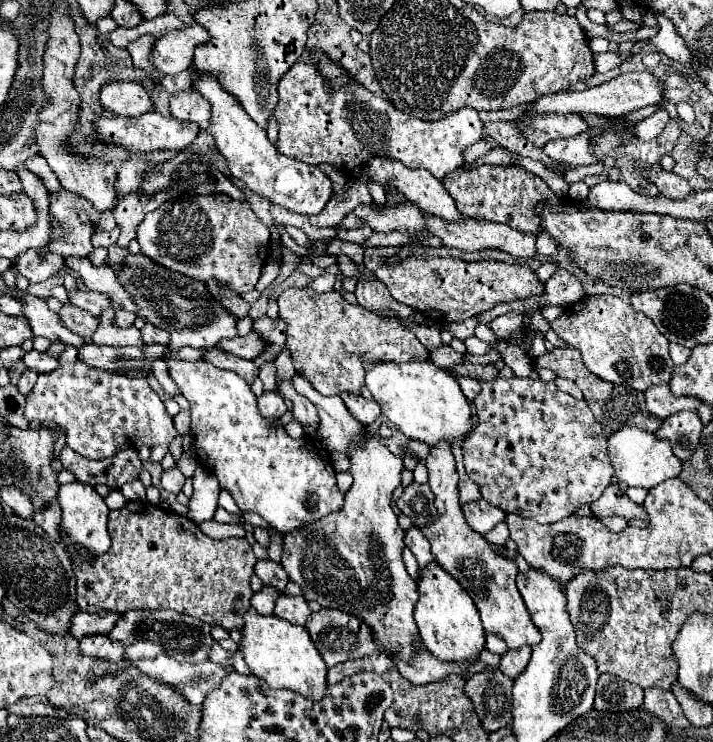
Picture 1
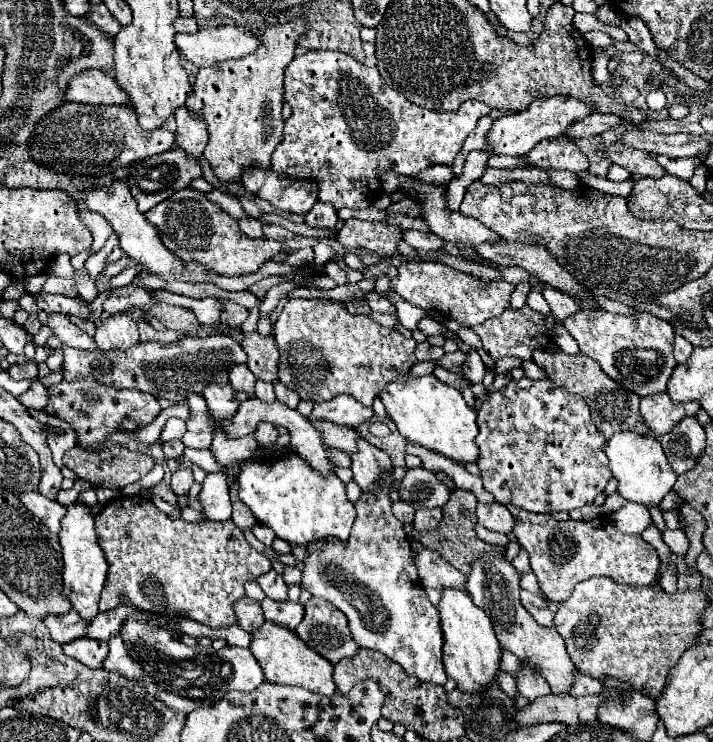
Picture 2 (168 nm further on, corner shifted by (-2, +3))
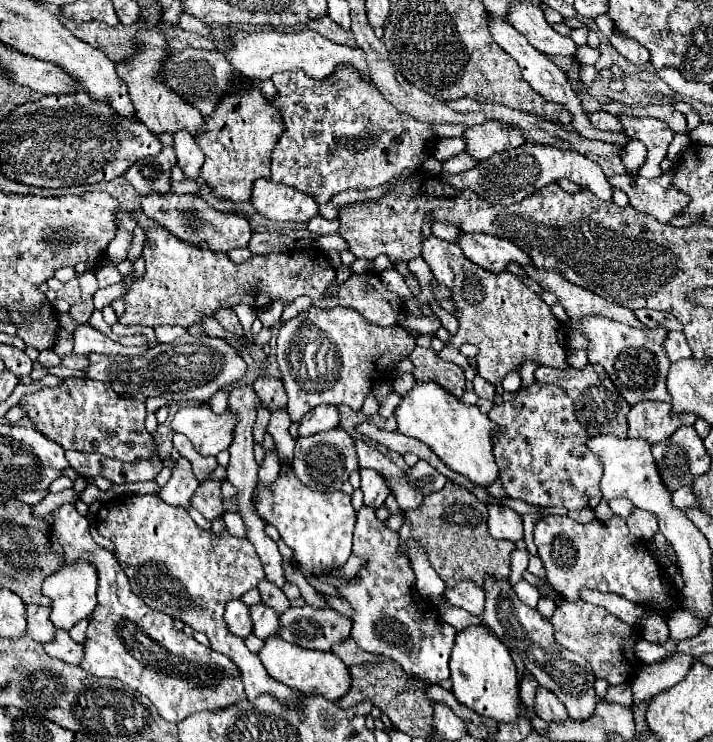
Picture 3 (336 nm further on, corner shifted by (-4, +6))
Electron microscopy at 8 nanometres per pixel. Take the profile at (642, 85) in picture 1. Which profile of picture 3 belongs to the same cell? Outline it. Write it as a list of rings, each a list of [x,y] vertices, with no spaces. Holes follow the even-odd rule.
[[[488,121],[488,125],[476,125],[464,133],[464,139],[468,143],[468,155],[480,161],[492,157],[494,153],[506,153],[526,143],[520,129],[512,125],[506,127],[502,121]]]

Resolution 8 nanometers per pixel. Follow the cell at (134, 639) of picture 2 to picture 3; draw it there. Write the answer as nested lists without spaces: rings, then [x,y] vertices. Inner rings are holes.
[[[72,503],[54,511],[52,533],[64,547],[66,561],[84,559],[98,569],[98,605],[90,615],[86,633],[86,655],[82,669],[96,677],[114,677],[146,695],[166,721],[182,721],[196,711],[214,711],[234,705],[244,697],[240,669],[230,657],[200,645],[184,631],[176,631],[172,617],[144,605],[130,589],[130,583],[116,557],[94,543],[88,531],[88,519]]]

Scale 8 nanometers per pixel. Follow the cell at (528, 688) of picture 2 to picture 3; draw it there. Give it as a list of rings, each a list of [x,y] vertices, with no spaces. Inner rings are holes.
[[[538,687],[536,689],[536,695],[534,695],[534,709],[536,709],[536,715],[544,721],[554,721],[554,719],[566,719],[568,713],[562,705],[562,701],[548,689],[544,687]]]

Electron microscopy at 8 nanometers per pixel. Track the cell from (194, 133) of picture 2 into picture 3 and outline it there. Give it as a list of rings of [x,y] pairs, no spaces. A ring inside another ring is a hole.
[[[180,129],[180,133],[174,133],[174,149],[178,157],[178,167],[188,179],[196,179],[204,163],[204,153],[196,145],[196,137],[192,137],[188,129]]]

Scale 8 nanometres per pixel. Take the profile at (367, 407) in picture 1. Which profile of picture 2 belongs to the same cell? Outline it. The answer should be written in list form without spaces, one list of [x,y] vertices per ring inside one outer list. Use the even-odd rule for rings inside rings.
[[[342,394],[342,396],[336,396],[334,400],[316,404],[314,410],[310,412],[308,420],[310,422],[326,420],[326,422],[332,422],[332,424],[338,424],[338,426],[354,428],[354,426],[370,420],[372,416],[374,416],[372,408],[366,408],[366,406],[358,404],[354,398]]]

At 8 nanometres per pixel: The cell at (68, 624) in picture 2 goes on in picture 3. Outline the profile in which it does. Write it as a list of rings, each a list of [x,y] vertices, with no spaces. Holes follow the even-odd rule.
[[[26,605],[26,621],[28,621],[28,635],[40,643],[52,641],[54,633],[58,631],[50,621],[50,607]]]

